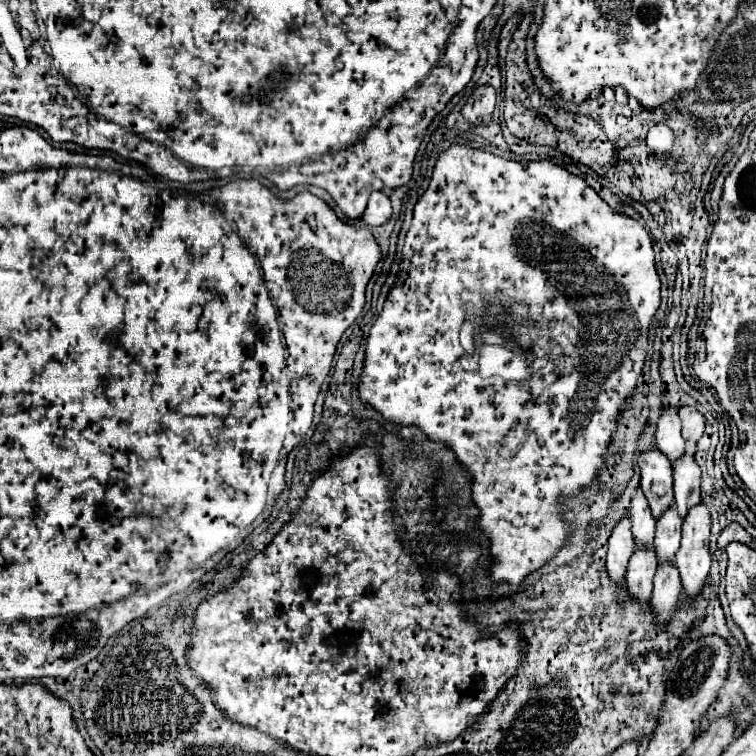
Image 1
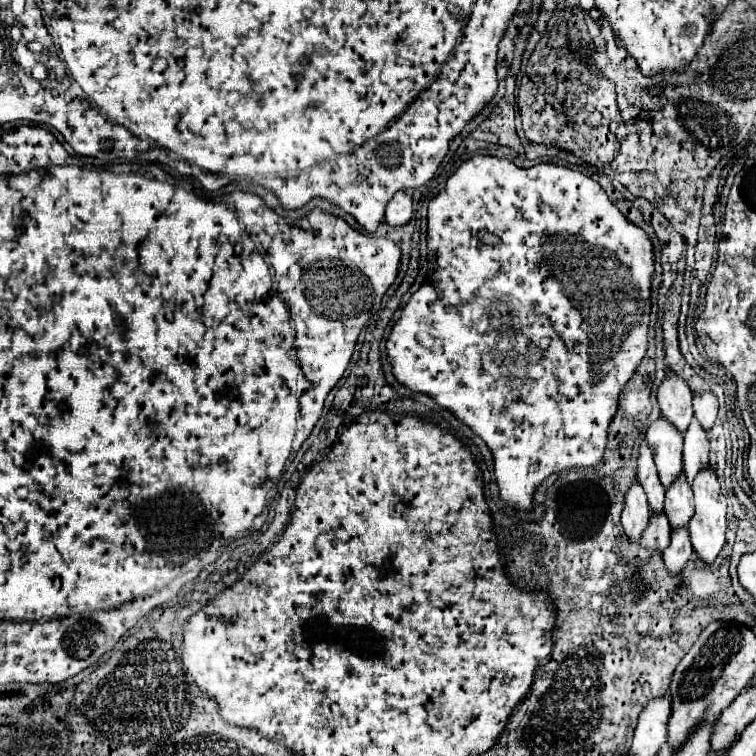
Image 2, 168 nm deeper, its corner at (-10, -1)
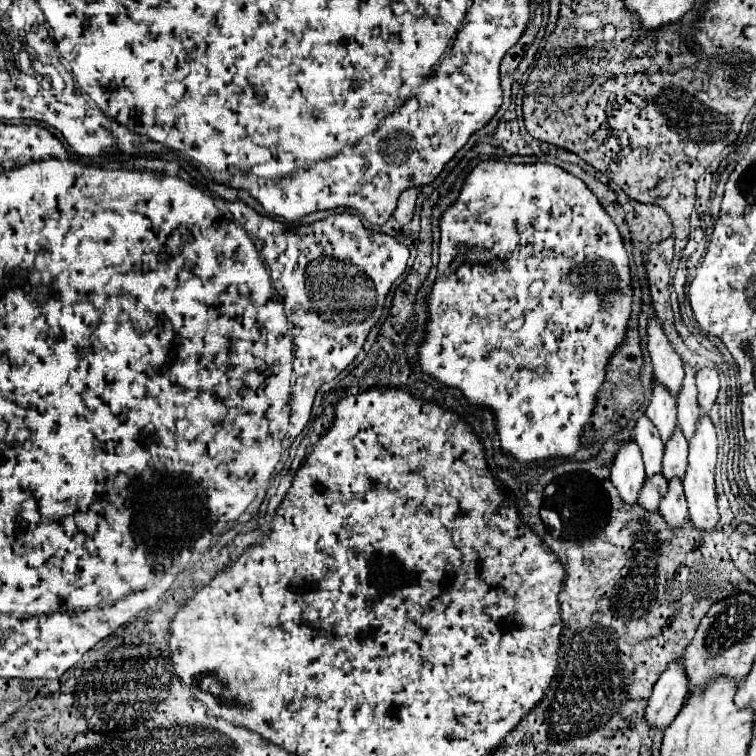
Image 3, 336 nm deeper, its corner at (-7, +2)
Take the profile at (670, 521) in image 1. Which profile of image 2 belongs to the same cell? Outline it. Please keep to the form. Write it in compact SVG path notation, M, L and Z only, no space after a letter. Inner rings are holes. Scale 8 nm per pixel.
M681 474L679 480L665 492L665 514L669 518L671 530L687 528L687 522L691 522L691 514L695 514L695 508L685 474Z

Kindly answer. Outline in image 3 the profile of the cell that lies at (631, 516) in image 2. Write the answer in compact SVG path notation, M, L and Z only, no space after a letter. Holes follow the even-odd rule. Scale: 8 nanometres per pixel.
M628 439L618 447L614 463L610 465L610 481L620 491L620 497L628 505L632 505L638 501L638 493L642 489L644 479L646 475L644 475L640 447L636 447L636 441Z

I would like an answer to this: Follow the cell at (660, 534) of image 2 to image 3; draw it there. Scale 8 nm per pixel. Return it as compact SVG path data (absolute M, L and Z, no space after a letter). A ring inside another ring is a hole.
M654 475L652 479L644 479L644 487L638 499L640 505L648 507L648 511L656 511L660 495L664 495L666 489L668 489L668 481L664 479L664 475Z

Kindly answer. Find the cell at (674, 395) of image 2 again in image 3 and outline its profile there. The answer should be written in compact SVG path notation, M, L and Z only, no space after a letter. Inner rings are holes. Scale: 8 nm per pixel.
M656 313L648 317L648 351L654 365L654 379L666 385L672 395L678 395L684 379L684 363L670 345L662 329L662 321L656 317Z

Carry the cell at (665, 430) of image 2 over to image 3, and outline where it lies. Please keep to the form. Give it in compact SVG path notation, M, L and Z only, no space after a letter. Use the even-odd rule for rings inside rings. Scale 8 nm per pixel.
M652 381L652 399L646 415L658 427L662 441L668 441L668 435L672 435L676 427L676 399L662 383Z

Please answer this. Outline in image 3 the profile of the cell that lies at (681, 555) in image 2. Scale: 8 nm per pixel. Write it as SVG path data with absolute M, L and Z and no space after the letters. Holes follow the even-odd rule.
M680 479L668 481L668 491L660 499L660 513L670 527L680 527L688 517L686 497L684 497Z

